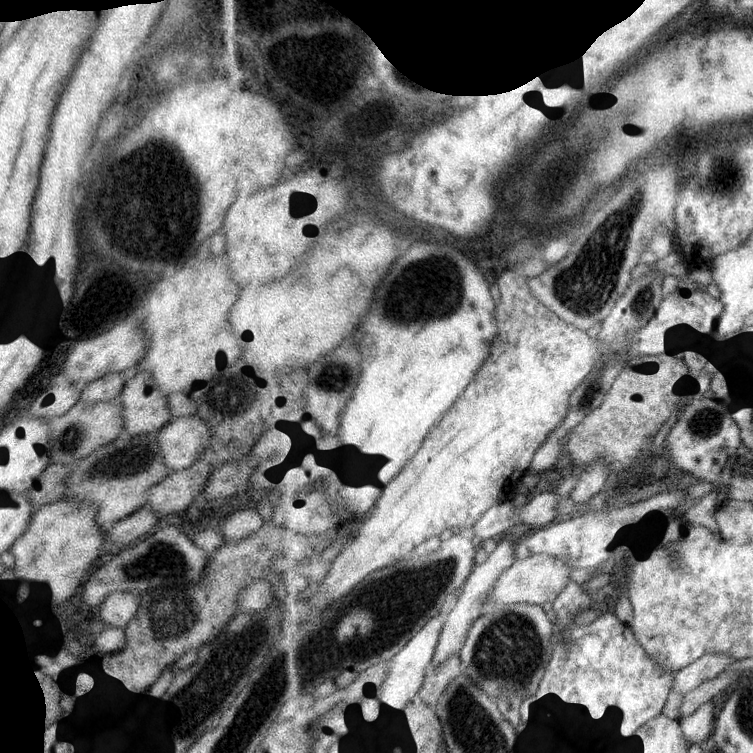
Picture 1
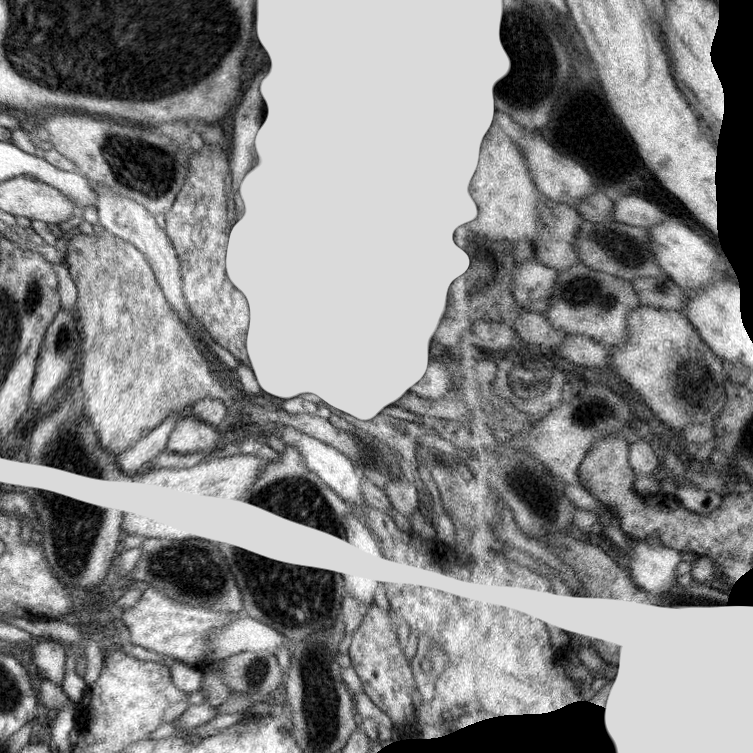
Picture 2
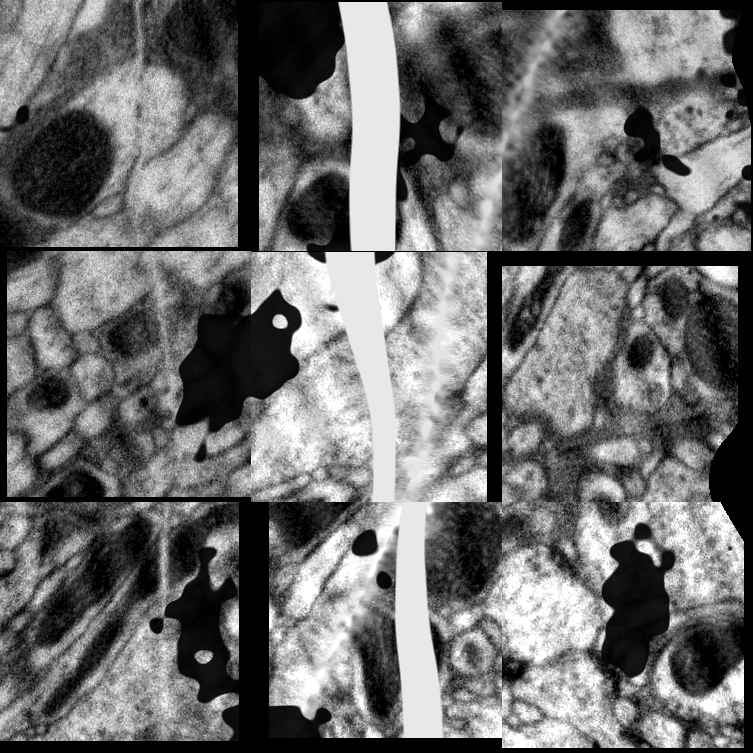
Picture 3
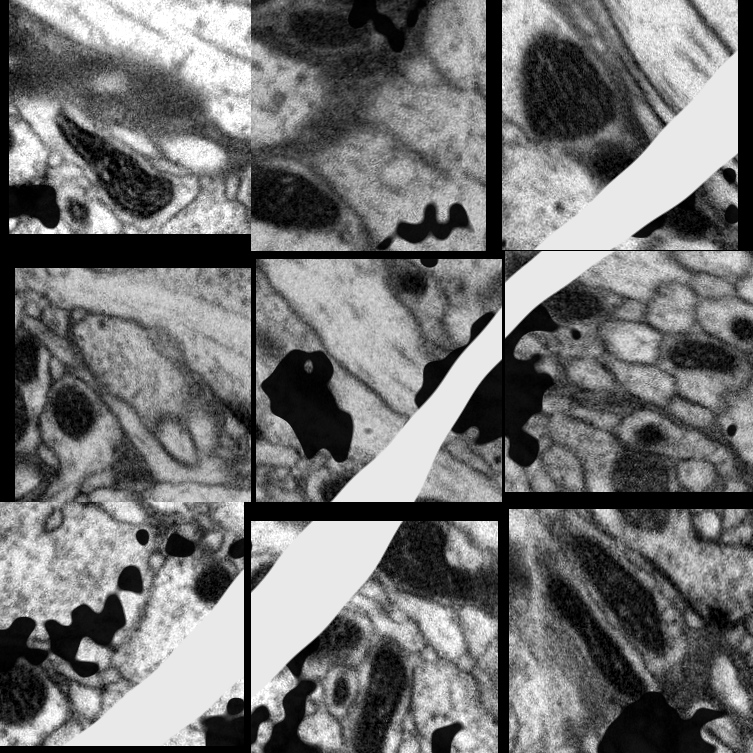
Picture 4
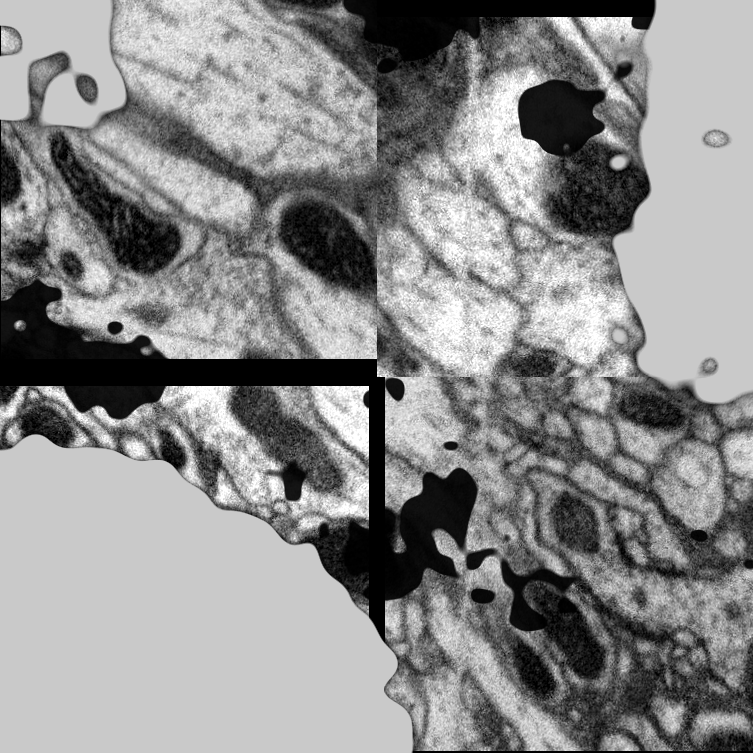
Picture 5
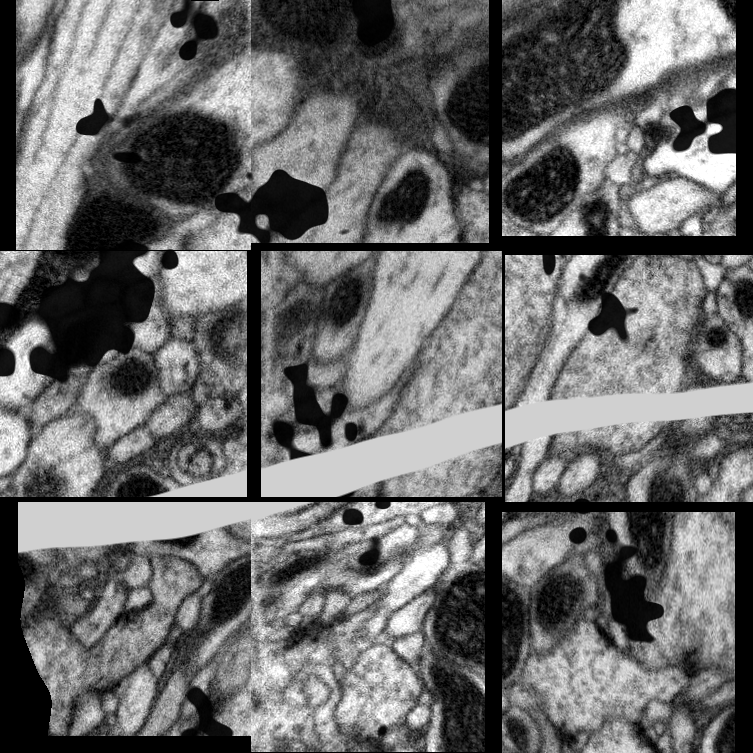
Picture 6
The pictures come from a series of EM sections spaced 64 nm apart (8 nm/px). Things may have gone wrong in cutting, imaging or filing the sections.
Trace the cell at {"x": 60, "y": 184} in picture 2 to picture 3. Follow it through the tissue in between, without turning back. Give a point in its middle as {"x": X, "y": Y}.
{"x": 700, "y": 180}

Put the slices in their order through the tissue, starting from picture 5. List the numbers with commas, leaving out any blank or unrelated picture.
5, 4, 1, 3, 6, 2

